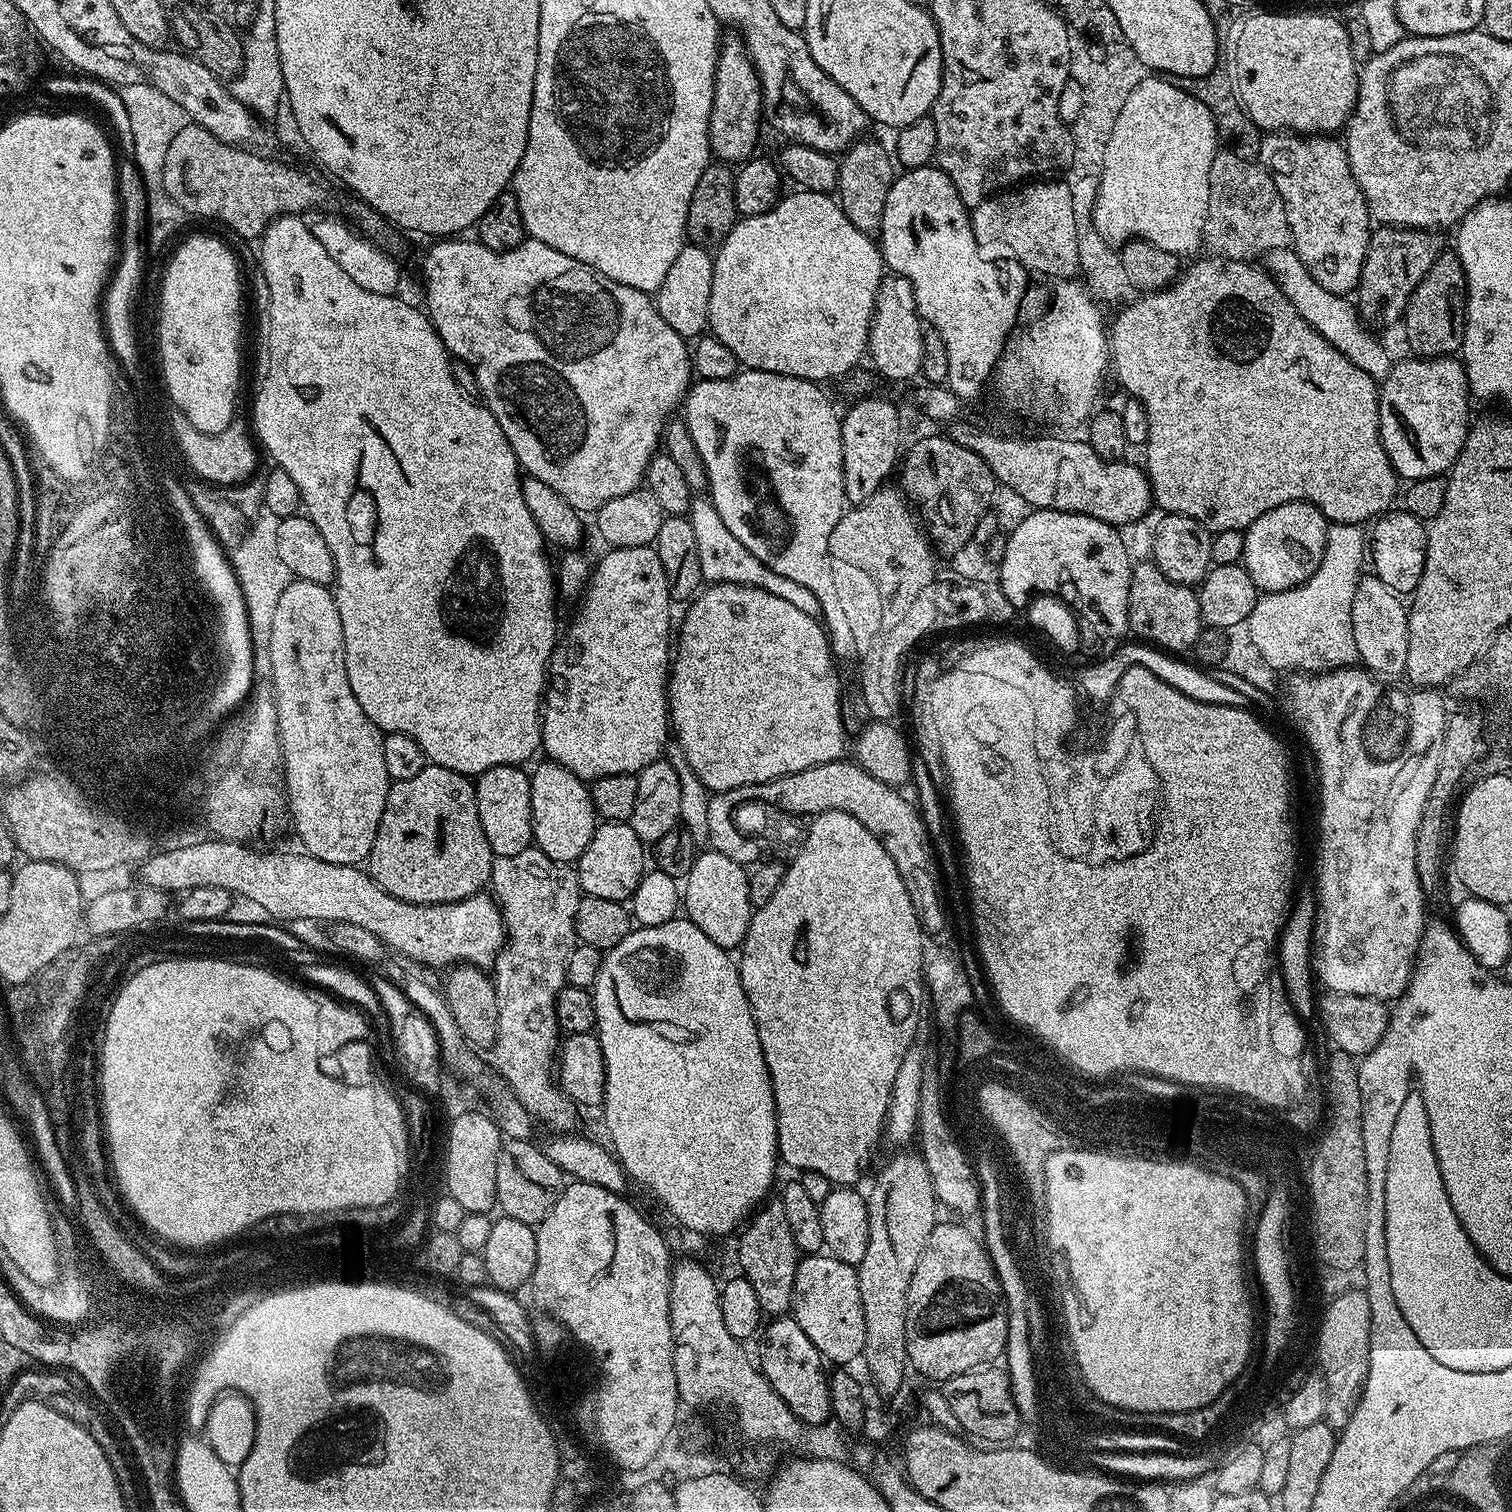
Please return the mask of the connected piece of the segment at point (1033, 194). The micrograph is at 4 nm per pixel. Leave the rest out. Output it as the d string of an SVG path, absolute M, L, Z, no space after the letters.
M1036 180L988 197L971 211L979 257L1017 262L1053 280L1075 279L1080 272L1079 229L1067 181Z

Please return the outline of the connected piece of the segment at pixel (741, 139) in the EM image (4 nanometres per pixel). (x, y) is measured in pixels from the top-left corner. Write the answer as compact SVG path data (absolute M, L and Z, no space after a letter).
M739 35L725 39L720 46L720 56L716 59L714 78L714 106L710 114L710 146L713 157L720 162L744 162L753 155L756 139L762 128L764 99L760 93L760 79L752 60L744 48Z

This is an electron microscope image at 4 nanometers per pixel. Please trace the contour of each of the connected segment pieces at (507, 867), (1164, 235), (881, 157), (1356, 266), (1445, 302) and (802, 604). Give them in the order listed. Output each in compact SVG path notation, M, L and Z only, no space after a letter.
M530 846L526 850L522 850L522 854L514 854L513 856L497 856L492 861L492 879L490 881L490 892L494 897L497 904L500 906L500 913L502 914L502 918L504 919L504 927L506 929L506 943L503 948L500 949L500 953L496 956L496 963L494 965L494 983L496 985L496 997L498 998L498 1030L496 1031L496 1042L492 1045L490 1049L490 1055L493 1056L493 1060L490 1060L491 1067L493 1069L496 1068L500 1073L498 1073L499 1079L503 1081L503 1083L508 1085L509 1093L518 1101L522 1102L522 1106L526 1106L526 1110L531 1113L535 1113L537 1111L536 1104L548 1104L551 1102L555 1096L558 1096L558 1088L554 1083L554 1065L558 1060L558 1045L562 1040L562 1033L560 1031L560 1024L556 1020L556 995L566 987L566 981L564 979L564 975L566 974L566 966L568 965L568 959L570 958L570 954L574 949L576 949L576 945L578 943L576 938L576 931L574 930L574 914L578 914L578 902L580 901L580 897L582 895L580 890L580 880L576 877L576 870L572 864L563 864L562 862L558 862L554 858L550 858L546 854L542 854L542 850L535 846Z
M1149 74L1140 85L1139 91L1136 91L1132 99L1128 100L1127 107L1123 111L1122 120L1117 122L1113 132L1111 147L1106 149L1104 169L1101 171L1103 188L1099 189L1096 194L1096 201L1093 202L1091 227L1096 234L1102 237L1106 244L1111 246L1120 246L1129 240L1138 239L1152 243L1157 248L1170 252L1170 254L1187 258L1199 246L1200 242L1203 242L1205 237L1205 228L1207 226L1206 181L1208 180L1211 164L1218 158L1218 152L1216 152L1218 137L1214 126L1214 118L1210 114L1210 110L1202 102L1198 102L1198 98L1191 97L1185 90L1178 90L1172 84L1171 79L1161 78L1156 74Z
M861 138L848 145L839 157L838 182L836 192L840 208L858 226L858 230L869 234L880 231L882 210L886 210L886 194L890 194L890 186L894 179L894 160L876 140Z
M1270 132L1261 139L1259 163L1277 187L1285 204L1288 226L1292 229L1291 247L1298 254L1302 266L1322 286L1339 296L1355 293L1360 283L1362 266L1368 243L1374 231L1374 221L1368 212L1366 198L1350 170L1343 143L1328 134L1297 134L1295 132Z
M1441 251L1440 257L1426 270L1426 278L1418 282L1402 317L1404 336L1408 339L1409 353L1420 358L1456 356L1464 341L1464 323L1468 305L1468 283L1462 262L1455 251Z
M693 499L686 515L694 526L694 535L698 541L698 559L702 562L702 574L708 584L745 584L751 588L761 588L770 594L778 594L778 598L791 602L806 614L820 616L818 598L814 598L812 591L806 590L806 586L801 586L791 578L782 578L782 574L774 574L770 566L758 562L758 558L754 558L754 554L750 554L750 550L746 550L746 546L742 546L742 542L738 542L738 538L734 538L730 530L726 530L726 522L718 518L718 510L714 510L711 499Z

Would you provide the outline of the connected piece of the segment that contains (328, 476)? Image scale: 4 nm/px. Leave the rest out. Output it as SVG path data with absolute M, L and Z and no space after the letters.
M296 214L278 217L277 220L268 225L267 230L258 241L258 247L260 247L260 268L264 271L264 284L268 287L268 369L265 370L264 377L260 380L260 389L256 392L256 401L252 404L250 424L254 429L254 436L259 447L263 451L265 448L276 459L275 463L282 470L286 470L286 474L290 474L290 478L294 478L295 484L298 485L298 494L303 511L308 519L314 522L314 526L318 526L322 538L326 538L326 546L330 546L330 554L334 558L334 566L336 567L334 595L338 606L338 618L342 618L346 678L350 682L350 690L354 694L354 698L358 698L358 706L362 706L362 710L366 710L366 718L374 721L380 727L381 732L385 734L390 732L410 734L410 738L414 738L414 742L418 742L418 746L422 746L422 750L428 755L429 761L446 770L454 770L462 773L463 776L475 778L494 766L523 765L525 763L523 760L530 759L535 752L538 752L542 744L540 725L542 723L542 701L546 691L548 663L558 643L558 628L556 632L558 580L554 575L553 561L551 564L547 554L544 553L546 541L538 530L538 522L534 522L534 514L530 514L530 506L526 506L526 498L522 498L522 469L506 434L502 434L502 426L498 426L498 418L494 418L492 411L483 403L466 398L462 394L462 390L458 390L458 386L452 377L450 353L445 348L444 343L440 341L440 336L427 315L419 307L416 309L414 305L400 300L399 295L370 294L370 290L362 290L362 286L358 286L358 282L354 282L354 278L350 278L350 274L343 272L338 267L338 262L334 262L334 258L330 258L330 254L326 254L326 249L318 242L318 238L314 238L307 219L304 221L304 218Z

